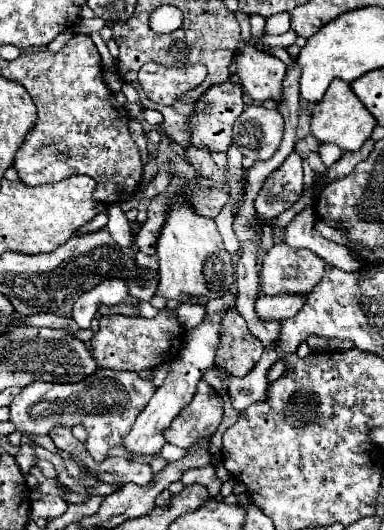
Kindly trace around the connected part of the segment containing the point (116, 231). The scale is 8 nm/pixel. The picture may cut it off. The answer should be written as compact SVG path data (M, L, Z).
M118 204L110 206L110 208L108 208L108 212L110 212L108 230L110 230L112 238L116 240L116 244L118 244L118 246L128 248L128 246L130 246L130 222L126 220L126 216L124 216L124 212L120 210L120 206L118 206Z

